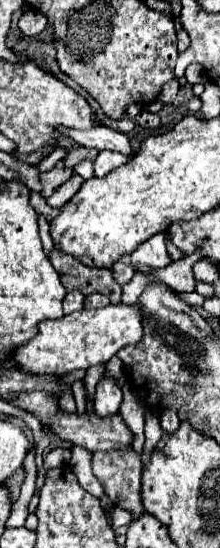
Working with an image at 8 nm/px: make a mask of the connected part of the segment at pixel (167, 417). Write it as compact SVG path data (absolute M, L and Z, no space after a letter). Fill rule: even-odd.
M170 407L168 409L162 409L160 411L160 425L162 425L162 429L166 433L174 433L178 429L178 425L180 425L180 419L178 419L176 411L170 409Z

